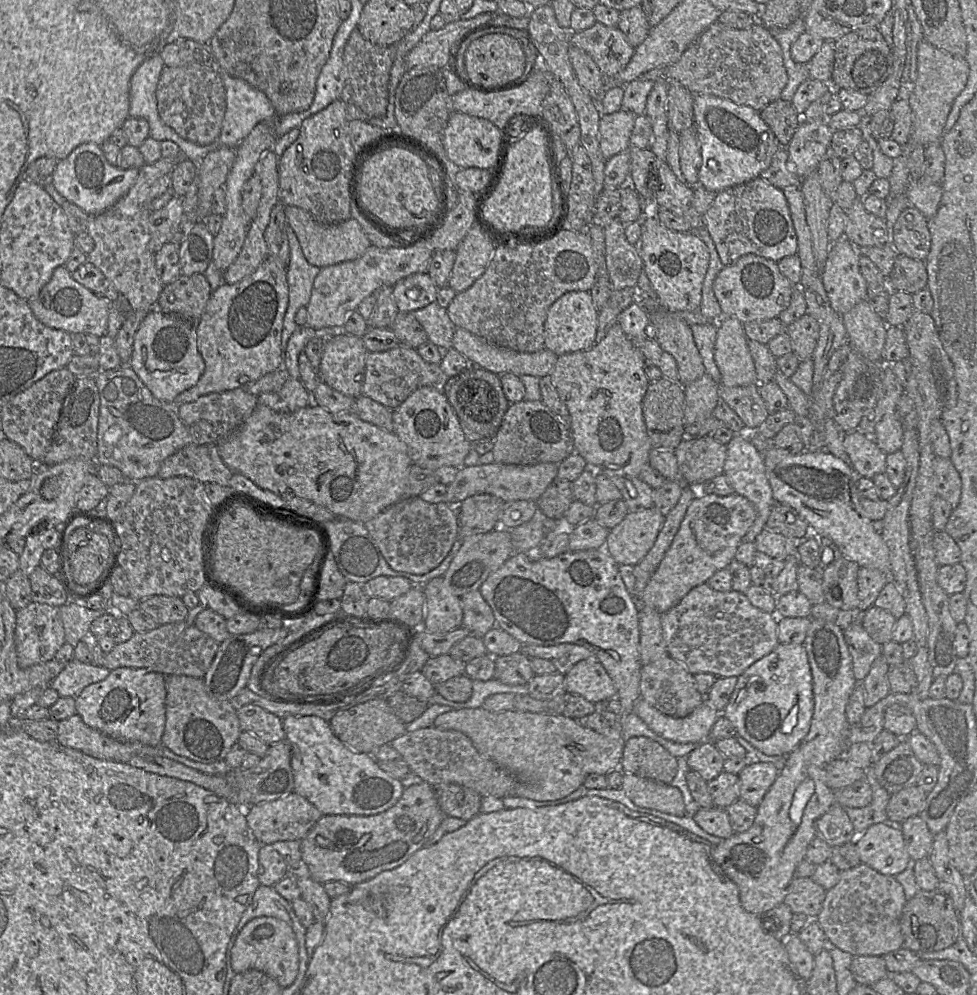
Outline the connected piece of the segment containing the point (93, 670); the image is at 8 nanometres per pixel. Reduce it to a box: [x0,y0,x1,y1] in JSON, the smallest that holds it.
[49,658,110,699]

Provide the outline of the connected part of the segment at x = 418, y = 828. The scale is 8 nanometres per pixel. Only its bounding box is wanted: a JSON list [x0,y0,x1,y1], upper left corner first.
[301,782,445,885]

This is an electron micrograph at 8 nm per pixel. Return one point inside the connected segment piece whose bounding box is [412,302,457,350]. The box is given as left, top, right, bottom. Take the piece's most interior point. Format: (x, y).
(440, 330)

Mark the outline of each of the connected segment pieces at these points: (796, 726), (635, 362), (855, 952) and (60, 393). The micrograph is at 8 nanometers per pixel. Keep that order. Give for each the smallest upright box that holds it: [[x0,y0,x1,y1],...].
[[721,643,813,756],[550,323,652,477],[817,864,907,956],[1,367,75,464]]

